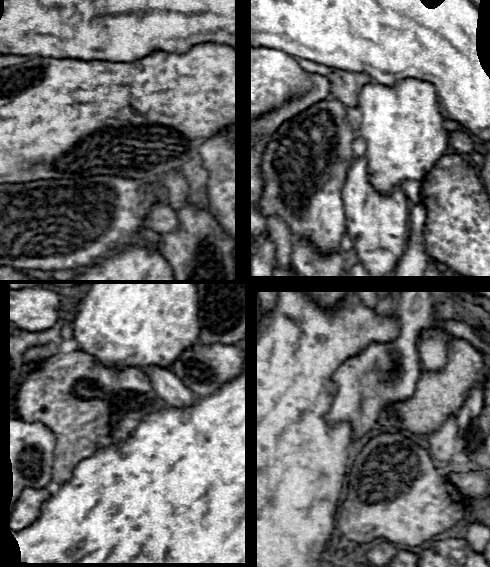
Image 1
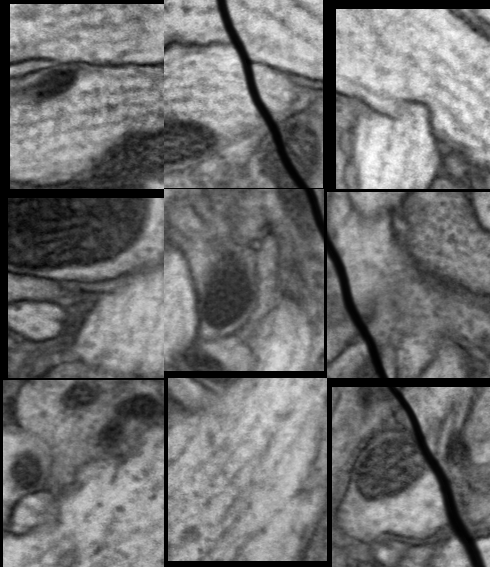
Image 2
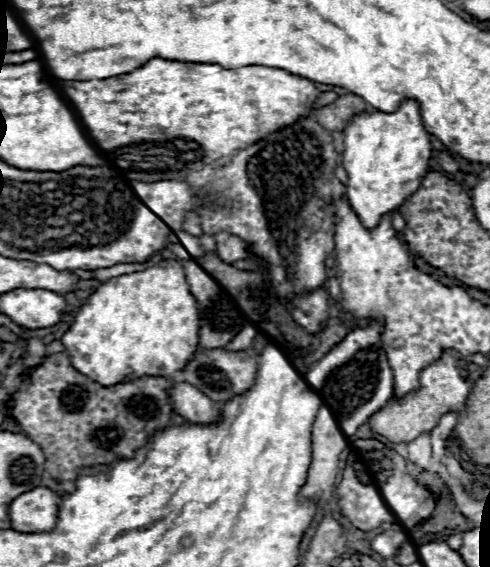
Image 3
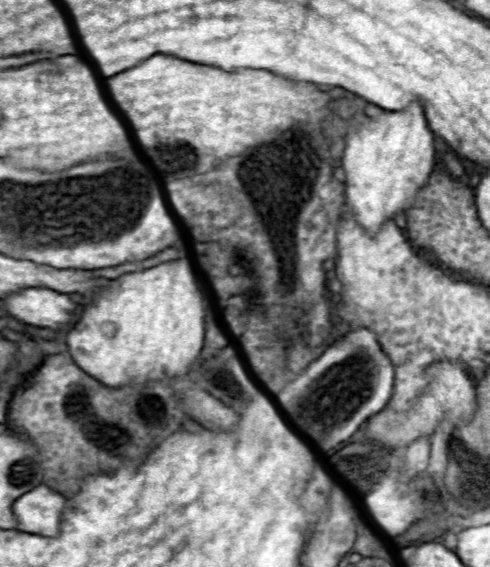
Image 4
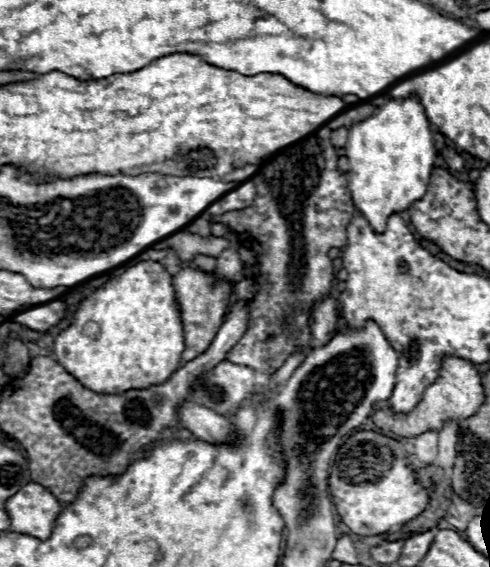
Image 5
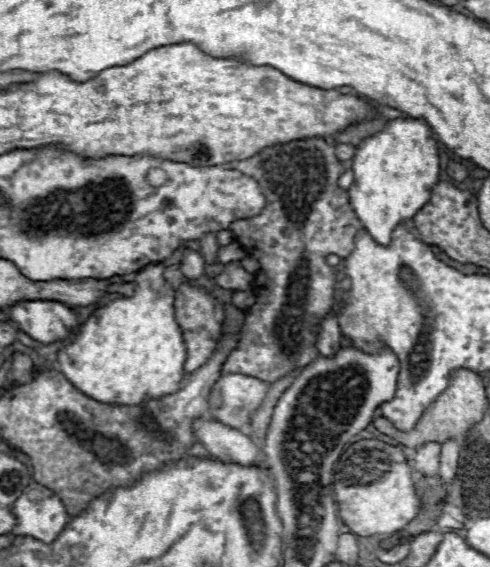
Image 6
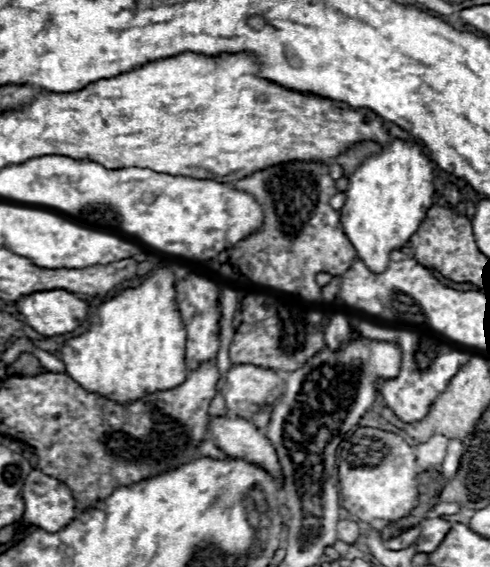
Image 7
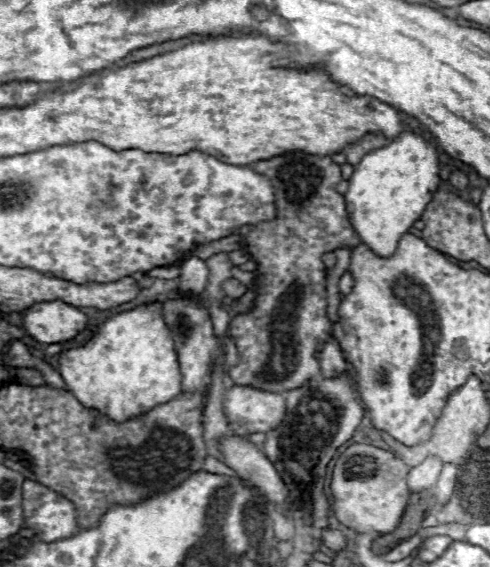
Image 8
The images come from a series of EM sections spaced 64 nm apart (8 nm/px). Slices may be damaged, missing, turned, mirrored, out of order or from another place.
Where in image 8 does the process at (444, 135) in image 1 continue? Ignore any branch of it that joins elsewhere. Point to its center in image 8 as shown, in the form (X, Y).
(389, 191)

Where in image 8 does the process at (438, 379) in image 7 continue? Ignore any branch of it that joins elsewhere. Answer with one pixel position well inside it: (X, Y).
(425, 325)

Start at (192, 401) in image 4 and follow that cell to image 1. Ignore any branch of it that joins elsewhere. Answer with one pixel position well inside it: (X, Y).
(168, 387)

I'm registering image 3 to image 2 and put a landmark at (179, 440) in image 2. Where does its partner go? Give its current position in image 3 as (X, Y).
(175, 445)

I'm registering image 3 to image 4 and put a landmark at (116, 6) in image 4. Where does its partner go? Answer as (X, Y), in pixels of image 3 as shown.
(117, 7)

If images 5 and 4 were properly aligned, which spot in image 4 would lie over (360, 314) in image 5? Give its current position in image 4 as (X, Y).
(356, 325)

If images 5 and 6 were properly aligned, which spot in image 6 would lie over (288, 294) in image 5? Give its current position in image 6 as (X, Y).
(292, 301)

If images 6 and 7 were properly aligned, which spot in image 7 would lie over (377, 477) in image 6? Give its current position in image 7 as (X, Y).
(382, 463)

